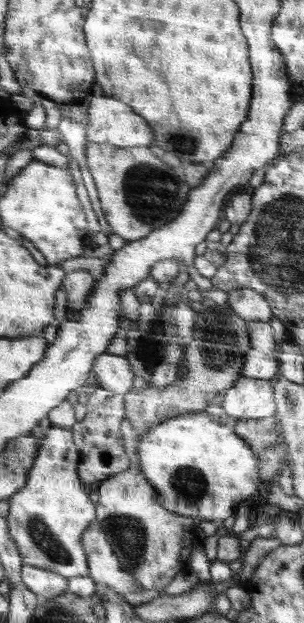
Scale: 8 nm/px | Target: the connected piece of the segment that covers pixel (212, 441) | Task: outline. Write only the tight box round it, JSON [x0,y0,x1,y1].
[136,411,261,522]

